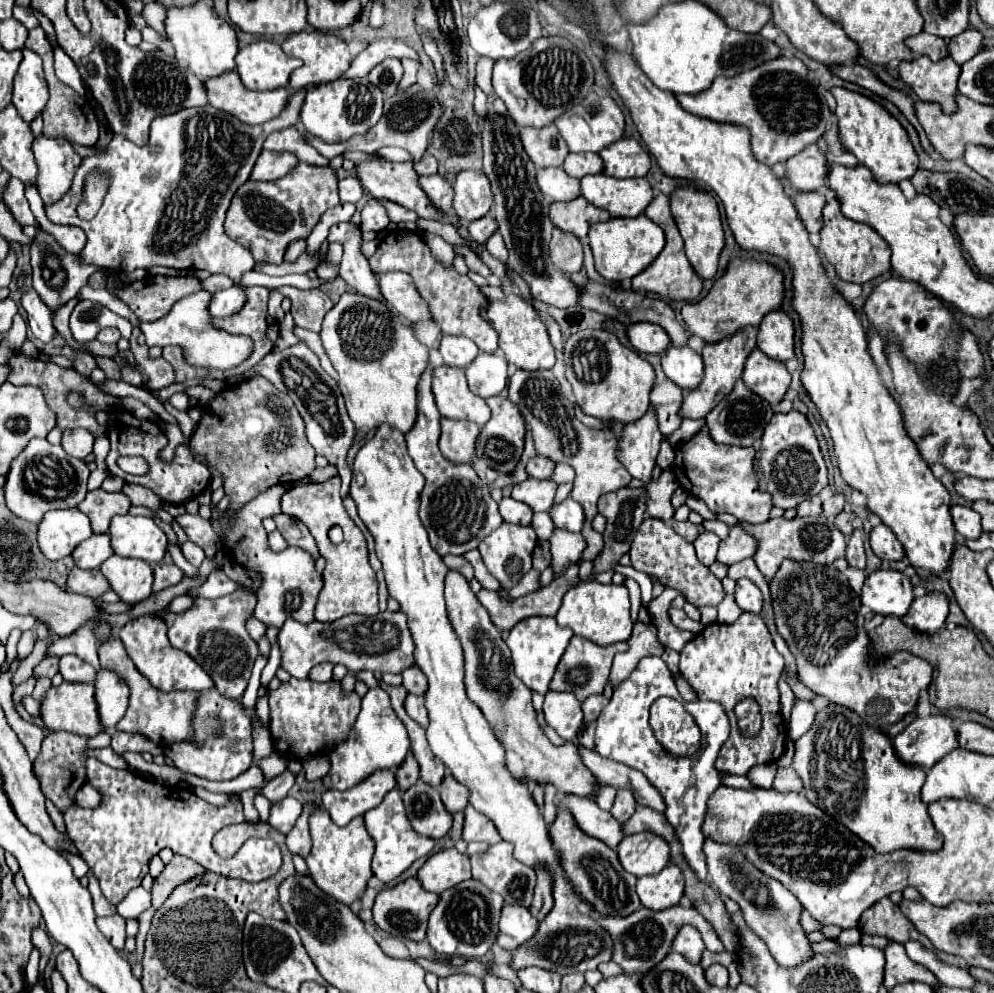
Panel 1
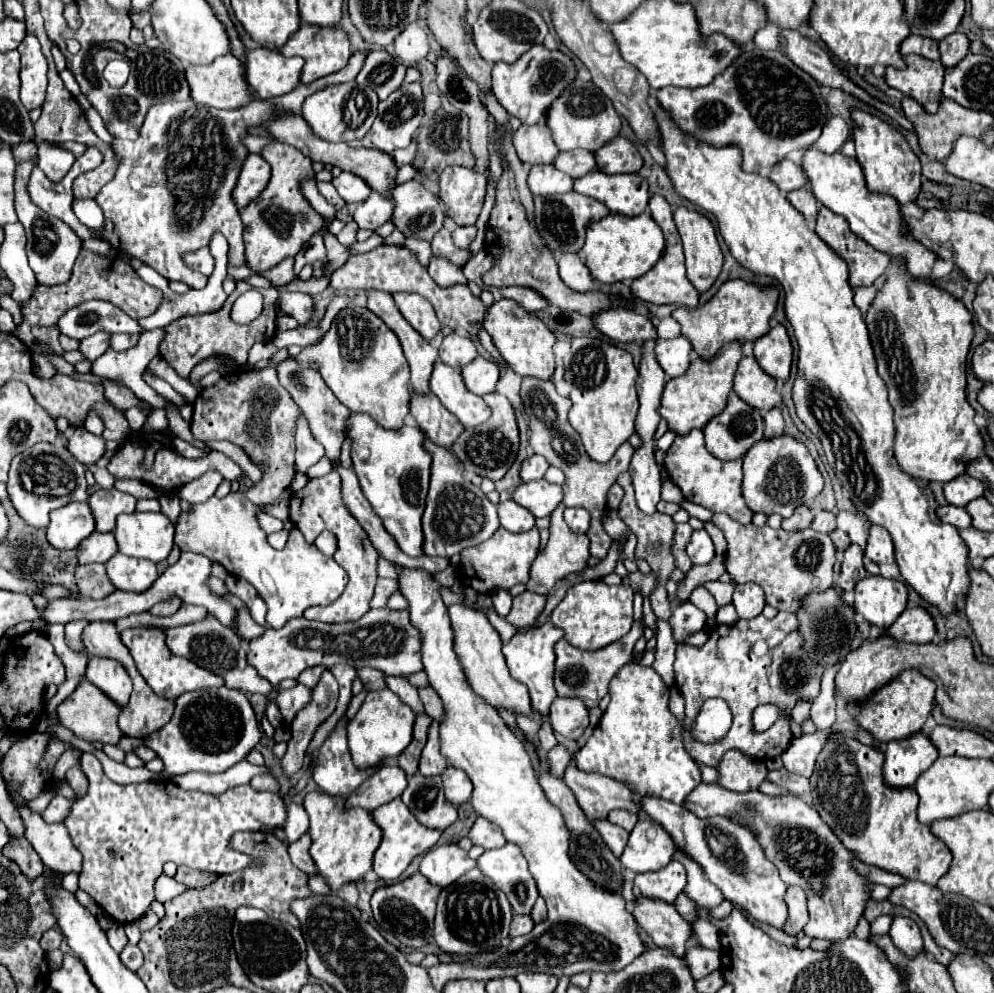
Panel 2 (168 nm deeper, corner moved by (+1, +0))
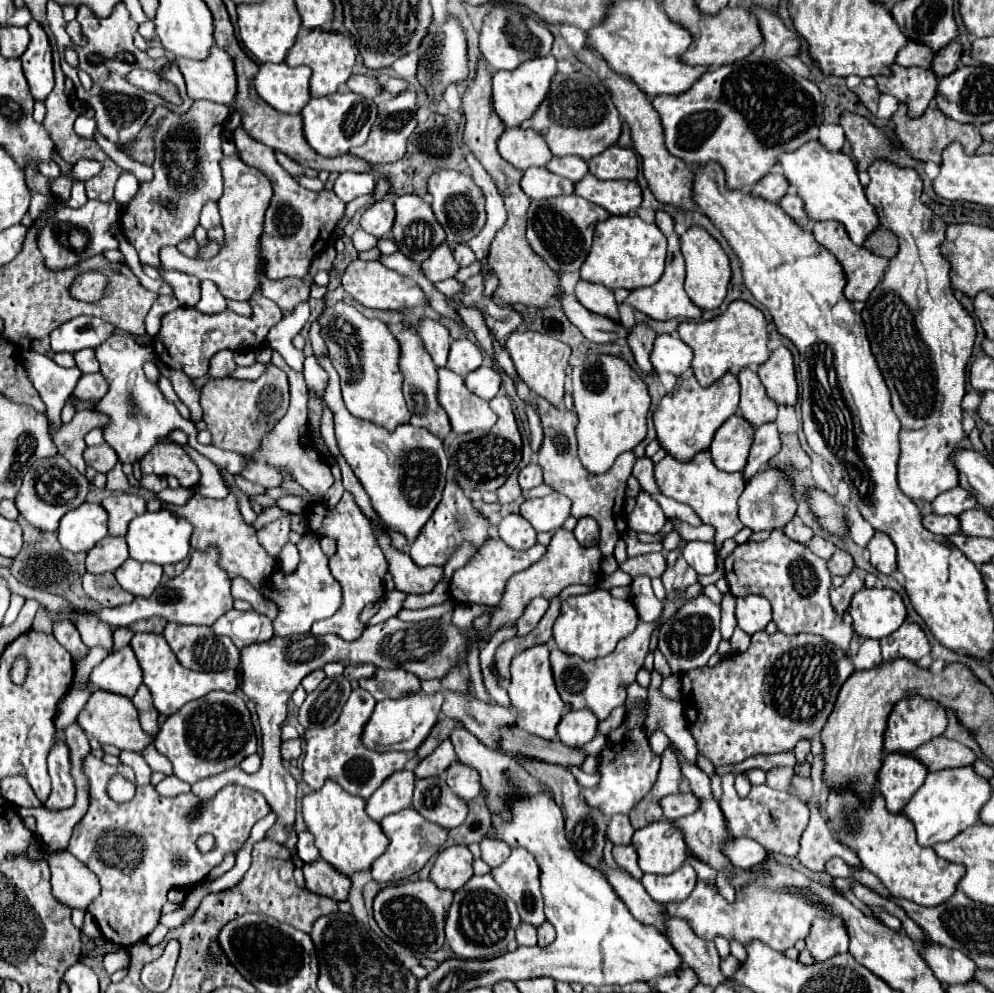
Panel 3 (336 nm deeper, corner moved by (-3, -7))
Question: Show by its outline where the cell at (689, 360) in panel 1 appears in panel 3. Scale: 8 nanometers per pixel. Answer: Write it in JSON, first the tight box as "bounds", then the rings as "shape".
{"bounds":[651,335,693,377],"shape":[[[659,335],[655,339],[651,363],[657,369],[657,373],[673,373],[679,377],[691,367],[691,361],[693,361],[693,351],[679,337]]]}

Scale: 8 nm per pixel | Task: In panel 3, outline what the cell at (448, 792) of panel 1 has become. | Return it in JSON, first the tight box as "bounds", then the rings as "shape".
{"bounds":[447,761,481,803],"shape":[[[453,761],[453,765],[447,769],[447,785],[467,803],[481,791],[479,773],[473,767],[463,765],[461,761]]]}

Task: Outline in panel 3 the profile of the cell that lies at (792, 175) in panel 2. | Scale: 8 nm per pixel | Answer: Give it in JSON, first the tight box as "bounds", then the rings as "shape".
{"bounds":[751,173,789,201],"shape":[[[769,173],[769,175],[765,175],[763,179],[759,179],[755,185],[753,185],[753,189],[751,189],[751,193],[753,195],[757,195],[757,197],[763,197],[763,199],[767,199],[767,201],[781,201],[781,197],[785,197],[785,193],[787,193],[787,189],[789,189],[789,181],[785,181],[785,175],[783,173]]]}

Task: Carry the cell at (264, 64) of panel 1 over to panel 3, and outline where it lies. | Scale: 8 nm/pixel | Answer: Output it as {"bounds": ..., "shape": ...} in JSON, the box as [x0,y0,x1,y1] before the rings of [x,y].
{"bounds":[255,63,311,113],"shape":[[[265,63],[255,75],[255,89],[263,101],[281,113],[299,113],[309,101],[311,69]]]}

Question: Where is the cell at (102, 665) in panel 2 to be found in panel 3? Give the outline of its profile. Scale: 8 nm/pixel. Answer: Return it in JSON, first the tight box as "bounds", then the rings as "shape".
{"bounds":[91,645,143,699],"shape":[[[127,645],[121,651],[113,651],[111,655],[107,655],[91,671],[91,683],[99,689],[131,699],[139,685],[143,683],[141,667],[131,647]]]}

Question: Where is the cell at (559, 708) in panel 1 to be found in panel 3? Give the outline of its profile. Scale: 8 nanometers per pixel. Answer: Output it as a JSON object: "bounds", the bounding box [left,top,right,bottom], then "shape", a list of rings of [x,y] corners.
{"bounds":[557,709,599,747],"shape":[[[589,709],[567,711],[557,725],[557,735],[567,747],[583,747],[595,737],[597,723],[599,719]]]}

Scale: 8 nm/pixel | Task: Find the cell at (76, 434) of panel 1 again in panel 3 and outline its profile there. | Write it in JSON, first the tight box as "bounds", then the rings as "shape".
{"bounds":[83,445,117,473],"shape":[[[97,445],[97,447],[85,447],[83,459],[87,467],[93,467],[97,473],[107,473],[117,463],[117,453],[109,445]]]}

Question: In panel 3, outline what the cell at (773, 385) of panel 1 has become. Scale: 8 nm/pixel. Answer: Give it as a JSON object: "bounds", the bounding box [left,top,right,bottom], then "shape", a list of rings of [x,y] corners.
{"bounds":[737,367,777,427],"shape":[[[745,367],[737,375],[741,383],[741,401],[739,401],[739,413],[753,425],[759,427],[767,421],[775,421],[777,417],[777,403],[767,395],[763,383],[759,381],[759,375]]]}

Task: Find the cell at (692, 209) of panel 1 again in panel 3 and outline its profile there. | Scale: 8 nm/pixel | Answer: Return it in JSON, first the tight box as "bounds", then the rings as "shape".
{"bounds":[681,225,731,309],"shape":[[[699,225],[689,227],[681,235],[681,251],[687,263],[687,279],[685,279],[685,291],[689,299],[701,307],[701,309],[715,309],[723,303],[727,295],[727,285],[731,279],[731,269],[729,269],[729,257],[721,249],[721,245]]]}

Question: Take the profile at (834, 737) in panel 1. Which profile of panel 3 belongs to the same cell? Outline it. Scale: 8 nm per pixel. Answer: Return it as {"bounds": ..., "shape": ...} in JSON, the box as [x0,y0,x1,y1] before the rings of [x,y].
{"bounds":[825,789,965,907],"shape":[[[827,789],[825,815],[835,831],[835,837],[839,837],[839,843],[855,851],[861,865],[877,875],[895,897],[905,897],[919,905],[935,907],[945,903],[955,893],[957,881],[965,875],[963,865],[949,863],[937,857],[931,847],[925,849],[917,845],[913,821],[909,821],[905,813],[893,817],[893,813],[885,809],[885,799],[881,793],[873,795],[869,805],[861,805],[853,793],[829,793]]]}

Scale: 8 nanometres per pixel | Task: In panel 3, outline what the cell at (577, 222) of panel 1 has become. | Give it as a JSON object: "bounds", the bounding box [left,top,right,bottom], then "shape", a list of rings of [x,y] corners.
{"bounds":[527,195,609,271],"shape":[[[561,195],[553,199],[533,201],[529,207],[529,221],[527,221],[527,241],[531,249],[547,261],[547,265],[557,271],[579,271],[585,263],[585,257],[591,249],[591,237],[593,229],[599,221],[605,221],[609,213],[581,197],[573,195]]]}

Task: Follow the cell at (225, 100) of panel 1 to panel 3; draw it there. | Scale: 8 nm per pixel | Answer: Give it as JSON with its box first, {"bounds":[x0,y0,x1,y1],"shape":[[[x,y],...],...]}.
{"bounds":[177,47,237,105],"shape":[[[213,47],[205,61],[177,59],[179,69],[187,83],[187,95],[197,101],[213,101],[233,105],[237,95],[237,77],[233,59],[219,47]]]}

